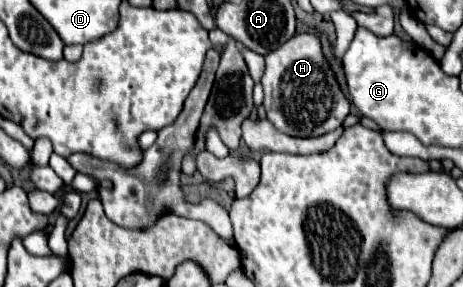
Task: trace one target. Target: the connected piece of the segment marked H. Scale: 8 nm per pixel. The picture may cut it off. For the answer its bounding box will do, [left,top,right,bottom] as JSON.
[262,33,350,137]

